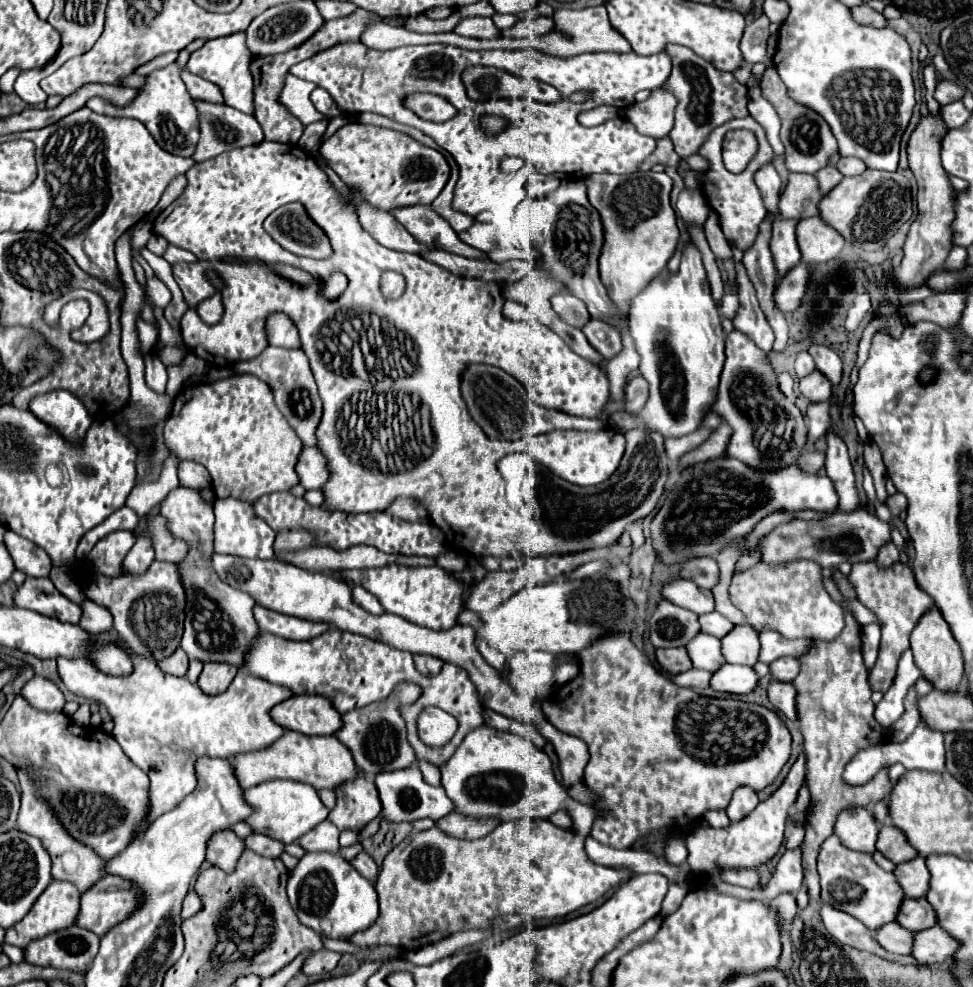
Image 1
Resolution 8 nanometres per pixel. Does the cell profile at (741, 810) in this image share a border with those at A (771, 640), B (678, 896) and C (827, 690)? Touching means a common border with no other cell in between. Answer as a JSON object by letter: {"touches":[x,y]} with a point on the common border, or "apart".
{"A":"apart","B":"apart","C":"apart"}

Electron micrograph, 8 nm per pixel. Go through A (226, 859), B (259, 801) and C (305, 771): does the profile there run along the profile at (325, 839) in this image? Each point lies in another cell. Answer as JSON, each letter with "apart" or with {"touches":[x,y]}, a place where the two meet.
{"A":"apart","B":{"touches":[312,829]},"C":"apart"}

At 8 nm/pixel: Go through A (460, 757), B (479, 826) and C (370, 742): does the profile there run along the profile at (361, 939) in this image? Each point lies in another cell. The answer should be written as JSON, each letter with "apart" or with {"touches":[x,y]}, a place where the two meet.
{"A":{"touches":[524,817]},"B":{"touches":[462,837]},"C":"apart"}

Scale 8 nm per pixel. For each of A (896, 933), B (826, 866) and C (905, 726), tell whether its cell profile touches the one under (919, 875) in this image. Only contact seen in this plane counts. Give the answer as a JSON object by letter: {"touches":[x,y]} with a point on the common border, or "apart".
{"A":"apart","B":{"touches":[899,884]},"C":"apart"}

